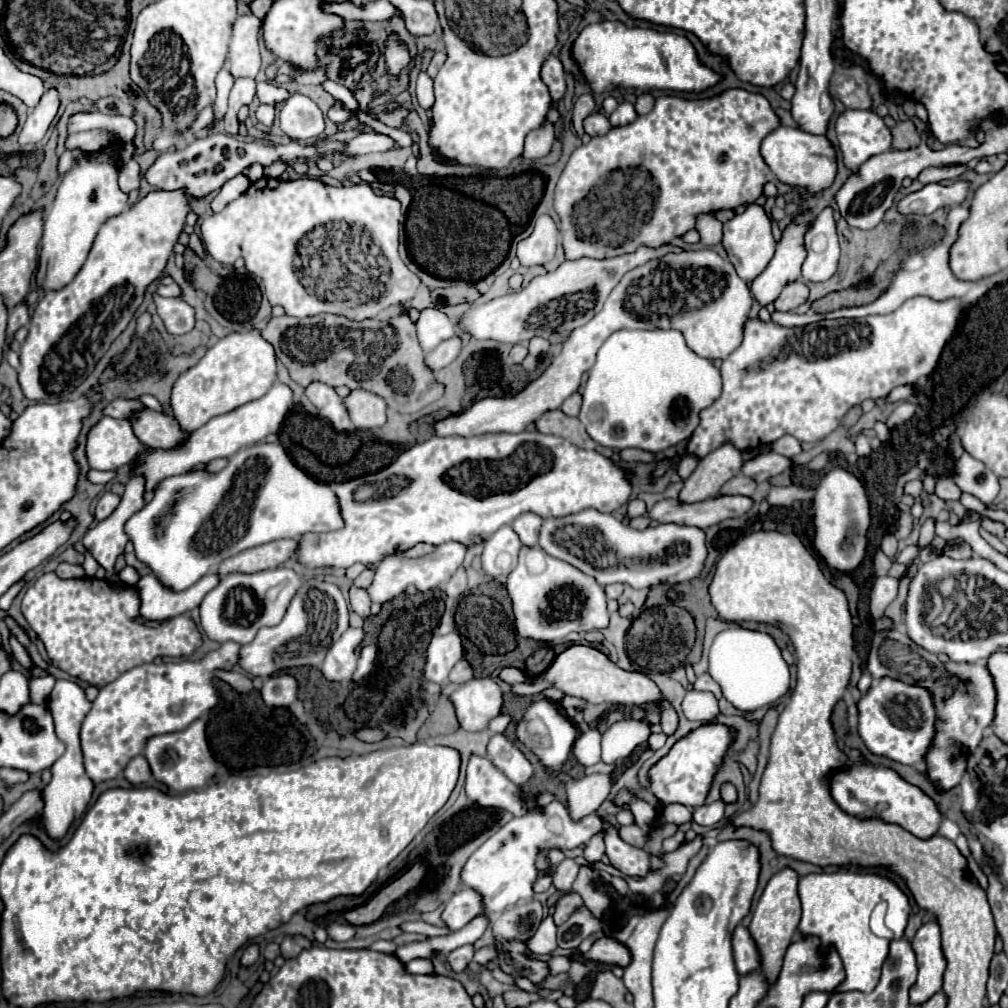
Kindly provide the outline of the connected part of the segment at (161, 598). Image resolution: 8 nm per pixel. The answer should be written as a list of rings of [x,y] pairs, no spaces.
[[[210,571],[186,591],[170,591],[166,585],[160,583],[156,575],[144,575],[136,585],[142,599],[140,615],[148,621],[166,621],[180,613],[192,611],[218,583],[220,575],[216,571]]]

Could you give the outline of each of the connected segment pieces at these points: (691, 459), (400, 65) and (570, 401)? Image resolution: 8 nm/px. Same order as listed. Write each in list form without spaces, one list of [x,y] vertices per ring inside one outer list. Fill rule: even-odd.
[[[684,455],[682,461],[678,463],[678,473],[680,473],[680,477],[682,477],[682,479],[688,479],[690,473],[696,469],[696,465],[698,465],[698,457],[696,457],[696,455]]]
[[[390,33],[388,39],[386,39],[386,43],[384,43],[386,75],[400,77],[400,73],[404,69],[408,69],[410,63],[412,63],[412,57],[410,57],[410,51],[408,51],[406,43],[402,43],[396,33]]]
[[[574,393],[574,395],[570,395],[564,403],[562,403],[562,411],[566,413],[566,415],[578,415],[580,413],[580,405],[582,405],[582,395],[580,393]]]

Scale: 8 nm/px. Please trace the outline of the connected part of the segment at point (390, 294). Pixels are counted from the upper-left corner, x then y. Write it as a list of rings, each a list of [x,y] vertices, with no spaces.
[[[262,177],[254,181],[248,187],[248,191],[242,193],[236,201],[226,205],[224,211],[214,213],[212,217],[206,217],[200,229],[202,229],[202,243],[206,251],[220,263],[234,263],[238,255],[244,257],[246,269],[262,279],[270,305],[284,307],[286,315],[312,317],[318,313],[332,313],[332,315],[344,315],[352,321],[362,321],[362,319],[376,317],[380,311],[386,311],[392,305],[404,305],[412,301],[420,285],[420,279],[414,273],[410,273],[410,269],[400,259],[398,247],[402,218],[404,214],[400,201],[394,197],[376,193],[368,183],[360,183],[352,187],[330,187],[310,177],[302,177],[298,181],[278,181],[278,179]]]

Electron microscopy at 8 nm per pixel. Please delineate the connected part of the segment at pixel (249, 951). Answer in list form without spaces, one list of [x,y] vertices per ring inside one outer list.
[[[248,945],[240,957],[240,967],[250,967],[258,959],[258,945]]]

